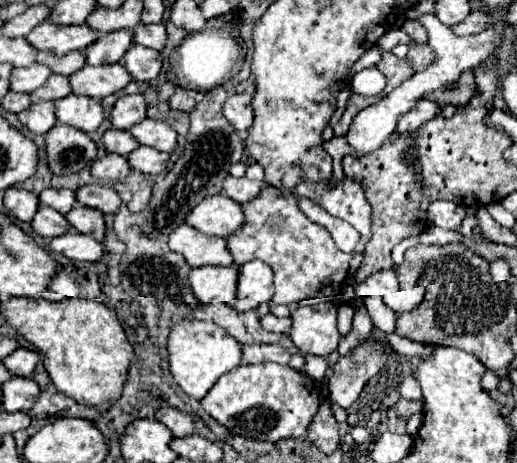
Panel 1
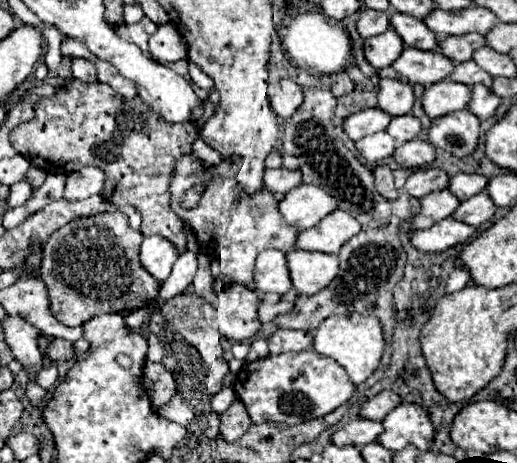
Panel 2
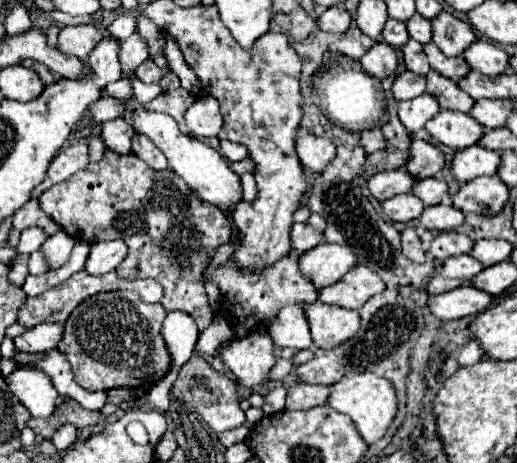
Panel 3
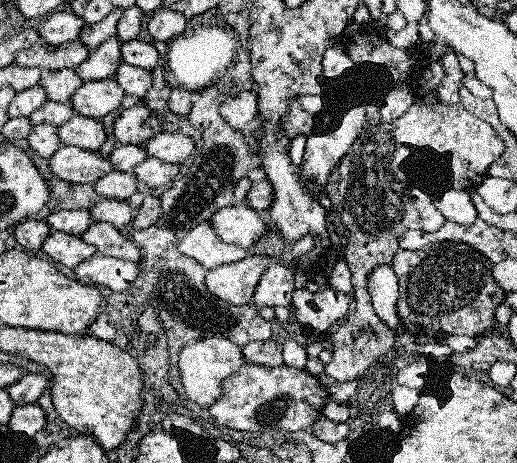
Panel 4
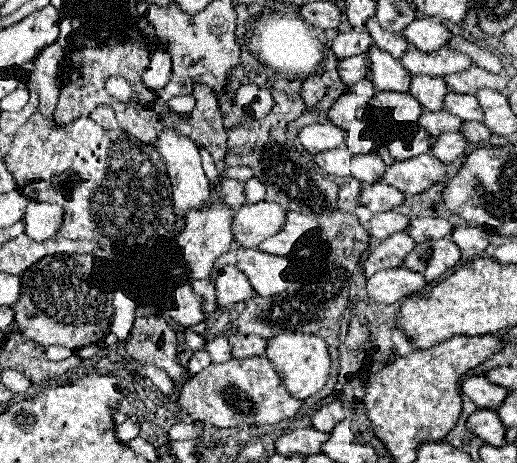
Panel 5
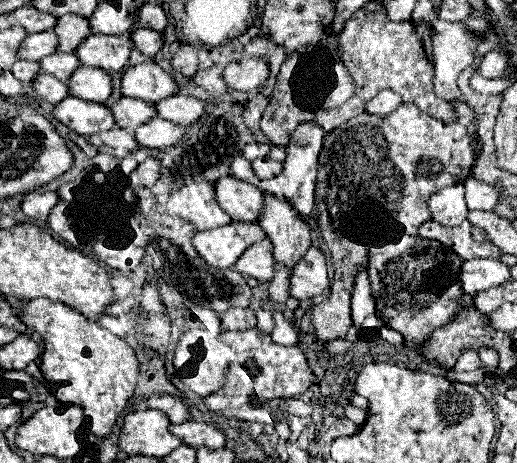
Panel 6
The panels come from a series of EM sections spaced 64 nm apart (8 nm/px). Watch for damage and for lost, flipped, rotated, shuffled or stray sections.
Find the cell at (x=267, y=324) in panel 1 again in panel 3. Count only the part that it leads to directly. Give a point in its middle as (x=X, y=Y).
(x=281, y=368)

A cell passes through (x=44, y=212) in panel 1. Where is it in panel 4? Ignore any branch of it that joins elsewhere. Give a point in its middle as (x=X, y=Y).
(x=70, y=251)

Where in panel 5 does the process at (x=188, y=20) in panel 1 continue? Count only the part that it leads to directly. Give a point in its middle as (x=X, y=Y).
(x=324, y=14)

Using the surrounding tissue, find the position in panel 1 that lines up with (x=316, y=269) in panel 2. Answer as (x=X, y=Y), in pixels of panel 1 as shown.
(x=216, y=282)

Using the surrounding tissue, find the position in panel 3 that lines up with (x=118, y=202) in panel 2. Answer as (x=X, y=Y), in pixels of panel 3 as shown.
(x=143, y=271)

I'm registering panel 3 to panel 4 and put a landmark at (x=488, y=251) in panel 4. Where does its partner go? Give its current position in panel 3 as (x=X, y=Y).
(x=71, y=310)

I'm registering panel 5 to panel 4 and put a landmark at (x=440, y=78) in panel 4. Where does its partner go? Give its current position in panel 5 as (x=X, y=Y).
(x=56, y=86)

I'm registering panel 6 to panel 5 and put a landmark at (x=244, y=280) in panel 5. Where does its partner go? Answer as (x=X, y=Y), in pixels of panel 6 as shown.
(x=241, y=255)

